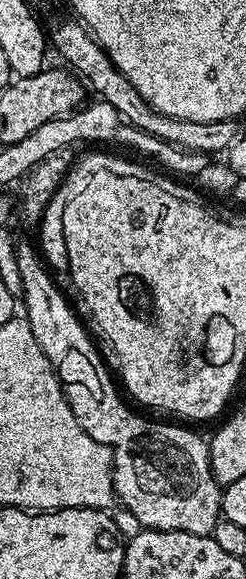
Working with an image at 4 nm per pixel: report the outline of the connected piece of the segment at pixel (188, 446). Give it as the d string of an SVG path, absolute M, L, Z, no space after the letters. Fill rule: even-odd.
M23 241L17 242L16 245L16 260L18 261L18 274L22 277L22 311L28 320L30 329L36 334L36 338L44 341L41 342L40 348L42 353L50 361L50 365L56 368L56 376L60 382L60 387L64 391L64 396L66 401L70 405L70 409L74 413L74 417L78 421L78 425L82 425L82 429L90 437L94 437L94 441L99 443L105 443L106 446L112 449L112 484L116 490L116 497L119 506L125 507L130 513L134 513L134 517L138 517L141 528L147 529L149 531L185 531L186 533L194 533L195 535L211 535L212 530L216 528L217 523L221 522L222 516L220 513L220 496L222 494L222 484L217 481L212 472L212 462L208 456L208 443L200 435L195 435L191 431L191 426L180 425L184 427L175 427L172 423L155 423L152 419L143 419L140 415L132 415L132 411L127 407L126 404L120 400L121 392L118 390L116 392L116 387L112 384L112 375L110 372L104 368L104 359L100 356L100 351L92 343L60 343L60 338L63 335L69 335L70 338L76 339L80 334L83 333L84 327L80 324L80 319L78 316L72 312L72 307L68 304L68 299L66 296L60 292L60 287L55 283L52 278L54 278L53 272L49 270L46 266L39 250L35 246L32 247L28 243L23 243Z

